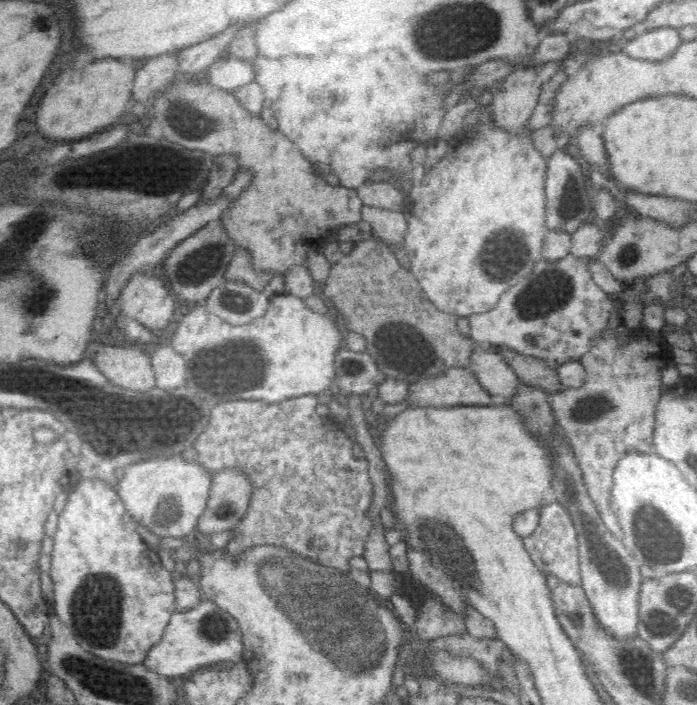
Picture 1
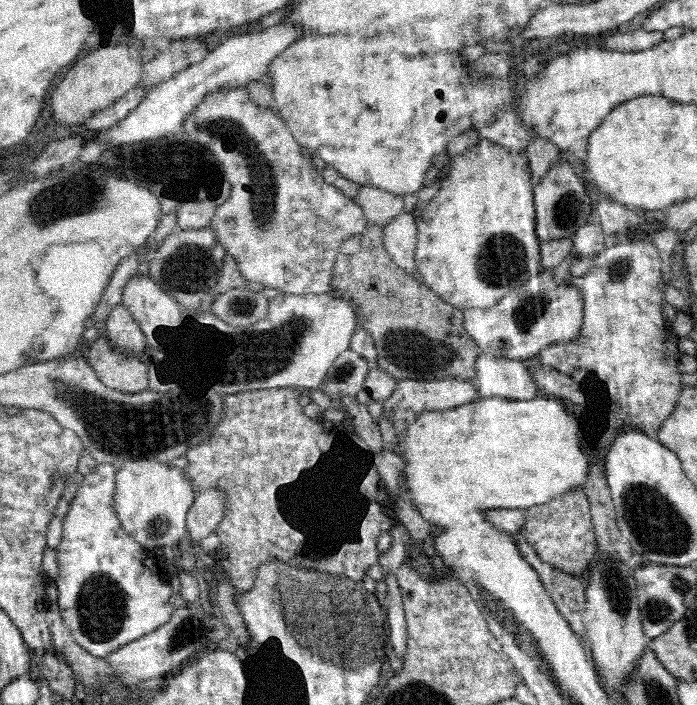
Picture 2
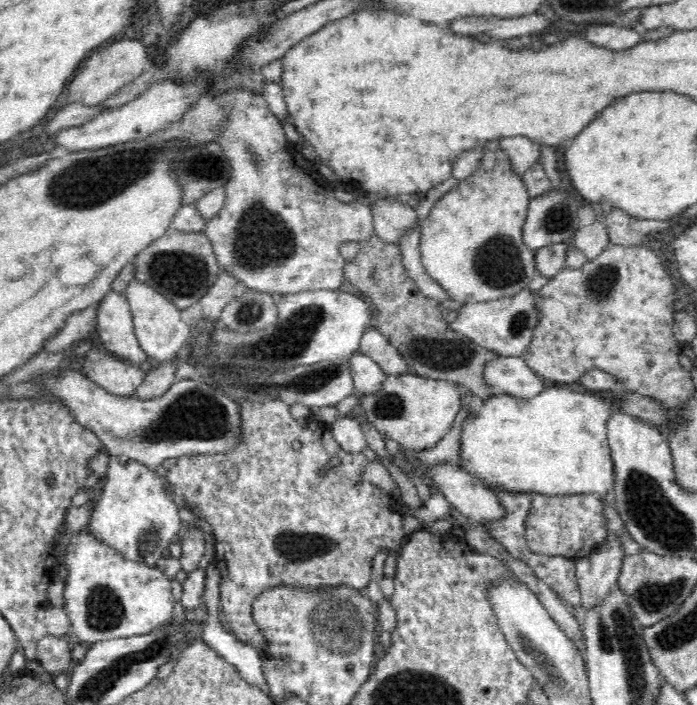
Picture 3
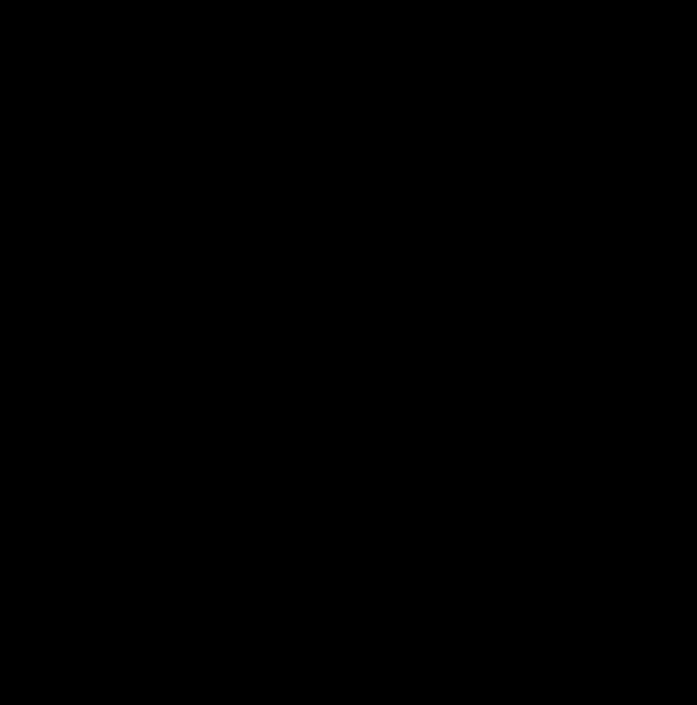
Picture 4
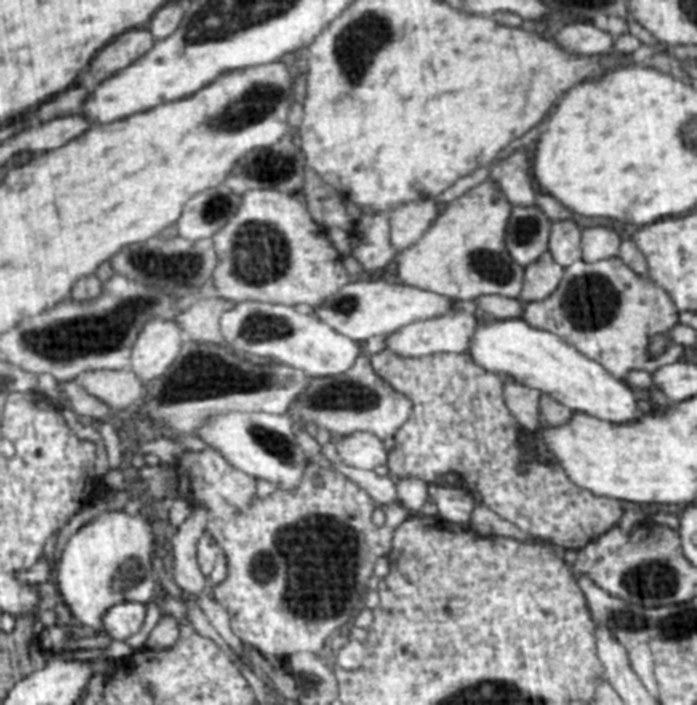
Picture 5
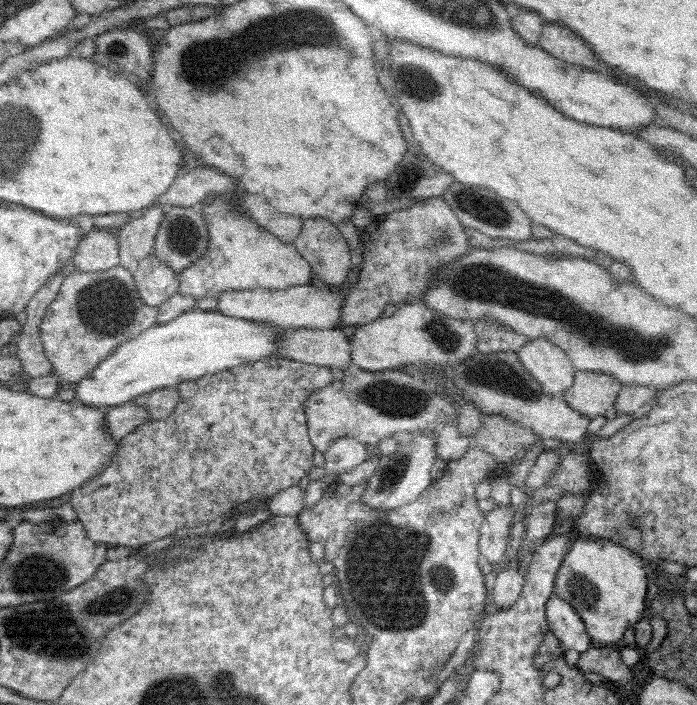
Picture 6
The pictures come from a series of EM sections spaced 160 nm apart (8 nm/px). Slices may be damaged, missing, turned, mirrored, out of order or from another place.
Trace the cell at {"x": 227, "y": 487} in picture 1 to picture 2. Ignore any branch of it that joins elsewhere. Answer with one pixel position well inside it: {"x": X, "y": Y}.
{"x": 210, "y": 508}

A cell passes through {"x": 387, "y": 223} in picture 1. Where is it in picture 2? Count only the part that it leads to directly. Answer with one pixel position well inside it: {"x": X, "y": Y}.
{"x": 399, "y": 237}

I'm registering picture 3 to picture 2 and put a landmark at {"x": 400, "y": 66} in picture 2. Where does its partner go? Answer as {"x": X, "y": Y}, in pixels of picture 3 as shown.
{"x": 400, "y": 66}

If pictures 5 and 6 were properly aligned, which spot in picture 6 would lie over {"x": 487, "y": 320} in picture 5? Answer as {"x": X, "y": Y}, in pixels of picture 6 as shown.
{"x": 209, "y": 320}

